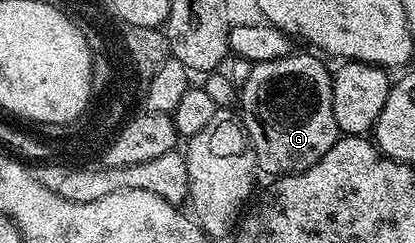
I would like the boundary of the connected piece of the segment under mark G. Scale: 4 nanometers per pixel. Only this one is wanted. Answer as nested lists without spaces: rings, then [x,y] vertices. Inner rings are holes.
[[[294,52],[279,60],[258,62],[254,65],[251,76],[247,76],[247,84],[239,87],[239,117],[257,155],[257,170],[266,170],[269,176],[297,174],[311,168],[311,164],[319,161],[337,143],[339,137],[335,124],[333,76],[330,67],[325,67],[316,53],[308,53]]]

